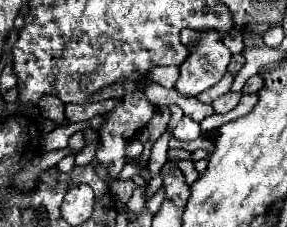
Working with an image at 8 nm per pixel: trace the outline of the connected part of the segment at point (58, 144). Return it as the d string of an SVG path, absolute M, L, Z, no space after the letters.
M77 122L77 124L71 124L71 126L57 126L53 132L49 132L43 138L43 148L47 148L47 150L63 150L63 148L67 148L67 140L77 130L85 130L83 122Z

